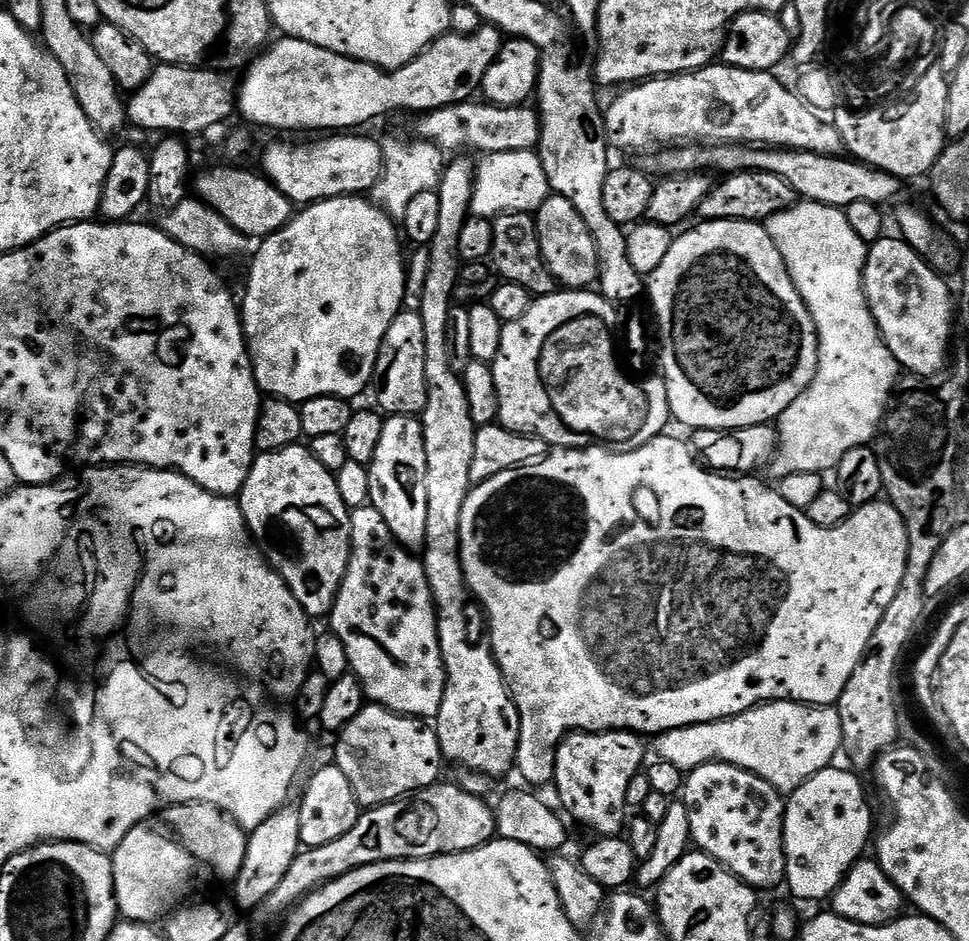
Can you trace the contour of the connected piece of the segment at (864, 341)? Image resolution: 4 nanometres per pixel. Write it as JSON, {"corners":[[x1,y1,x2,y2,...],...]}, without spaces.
{"corners":[[801,199,792,205,791,208,784,212,774,214,766,222,766,227,770,238,774,238,774,246,778,246,778,254,782,254,782,258,788,267,790,278,794,282,794,286,798,290,798,294,802,298,802,302,806,302,806,306,810,310,812,320,816,324,816,333,820,339,820,349,818,350,818,362,816,363,816,373,810,382,808,389,798,397,787,410,780,415,778,421,778,451,770,465,771,471,776,471,777,477,789,476,795,472,819,472,828,474,835,469,836,464,850,450,862,448,871,445,876,439,876,433,880,431,880,422,884,418,886,409,889,407,890,401,893,399,894,391,892,387,896,384,896,379,902,376,900,363,894,358,894,354,890,354,890,350,886,346,886,342,882,338,882,334,878,330,878,326,874,322,874,314,868,305,868,299,864,293,864,267,868,261,869,245,862,242,862,238,858,238,858,234,854,234,850,222,846,222,846,214,843,208,835,208,834,206,826,206,819,204,813,200]]}

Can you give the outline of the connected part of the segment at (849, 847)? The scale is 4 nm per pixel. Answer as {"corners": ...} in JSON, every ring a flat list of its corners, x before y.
{"corners":[[829,766,814,774,787,797,784,806,784,853,786,888,800,900,827,901,838,890,842,878,865,855,864,847,873,839,872,808,864,797,864,788,855,771]]}

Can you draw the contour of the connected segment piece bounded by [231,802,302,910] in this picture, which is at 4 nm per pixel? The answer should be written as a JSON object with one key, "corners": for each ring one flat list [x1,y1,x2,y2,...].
{"corners":[[289,802,278,809,266,822,262,822,262,826,248,832,246,858,242,858,242,870,238,870,236,879,231,885,238,907,259,909,260,905,266,902,266,898,270,898,270,894,278,890,282,878,286,878,286,870,294,866,294,858,302,850,298,834,299,821,299,807]]}

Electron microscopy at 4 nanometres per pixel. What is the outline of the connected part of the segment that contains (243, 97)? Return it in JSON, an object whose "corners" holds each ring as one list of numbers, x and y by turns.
{"corners":[[482,26,477,32,471,32,468,36,458,36,449,34,447,36,440,36,435,42,430,45,422,54,418,54,418,58,414,58,406,66,401,68,394,68,385,70,367,64,361,60,354,58,346,58,342,54,334,54,334,50,322,50,318,46,314,46,310,42,302,42,301,40,289,40,287,38,280,38,275,42,269,43,243,69,244,81,241,79,238,84,238,112,239,115,244,115,246,119,252,124,257,124,260,128,273,128,276,132,316,132,320,134,336,134,341,130,360,130,363,124,371,122,375,116,388,116,391,112,416,112,415,114,423,114,425,112,437,112,440,108,445,108,451,104,462,104,473,99,472,95,477,95,480,92,480,83,482,78,486,78,486,70,490,70,490,62,494,62,494,58,498,58,498,50,502,43,502,33,500,29,491,26]]}

